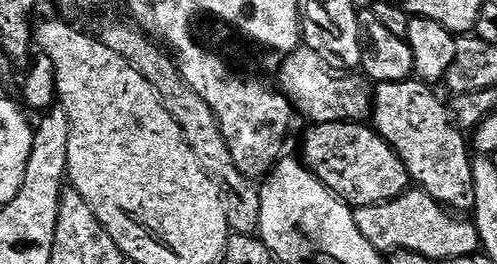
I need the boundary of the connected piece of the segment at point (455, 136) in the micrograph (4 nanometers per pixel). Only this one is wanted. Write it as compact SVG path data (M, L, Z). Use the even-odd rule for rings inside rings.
M409 79L398 83L379 82L374 89L371 124L380 138L391 145L402 159L409 178L425 193L435 199L439 205L455 211L457 214L467 214L474 207L474 171L472 170L473 154L470 152L470 141L459 127L450 112L449 106L440 102L437 90L425 85L419 79Z

